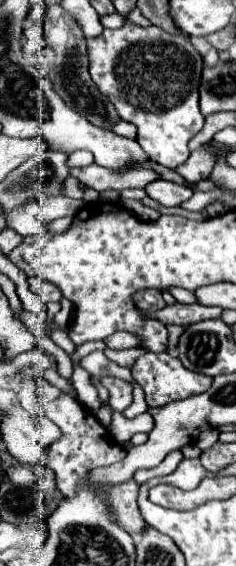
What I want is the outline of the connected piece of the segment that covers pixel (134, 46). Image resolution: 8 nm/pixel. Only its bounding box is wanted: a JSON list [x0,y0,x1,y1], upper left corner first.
[87,21,203,167]

